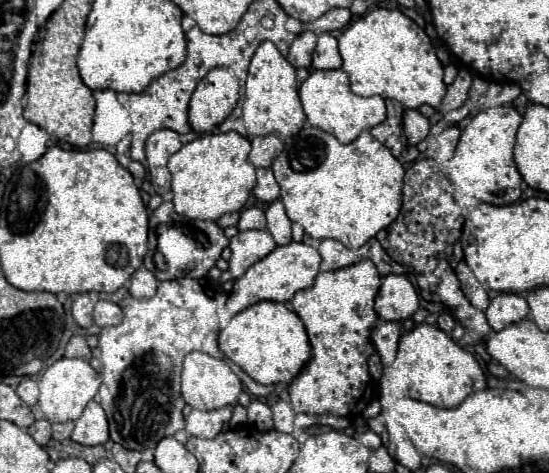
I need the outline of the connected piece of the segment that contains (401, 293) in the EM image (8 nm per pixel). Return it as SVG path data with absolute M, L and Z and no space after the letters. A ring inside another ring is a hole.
M385 275L377 301L375 313L385 321L405 321L419 309L419 295L413 283L405 275Z

